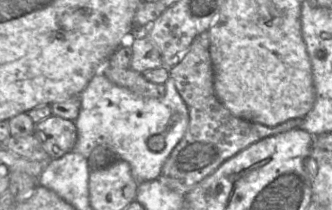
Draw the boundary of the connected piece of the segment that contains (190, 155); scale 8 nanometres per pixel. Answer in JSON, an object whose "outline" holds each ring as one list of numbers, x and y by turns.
{"outline":[[207,31,195,37,180,61,169,70,169,76,187,105,189,123,184,136,172,150,158,177,170,189,186,194,201,180,212,174,227,159,261,139,299,128,302,119,291,119,283,124,268,127,235,117,218,100,213,87,213,66,209,54]]}

